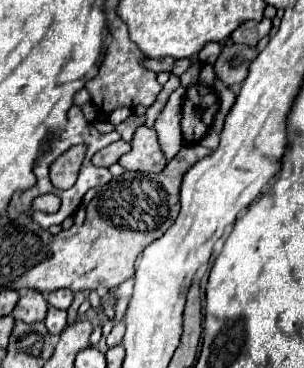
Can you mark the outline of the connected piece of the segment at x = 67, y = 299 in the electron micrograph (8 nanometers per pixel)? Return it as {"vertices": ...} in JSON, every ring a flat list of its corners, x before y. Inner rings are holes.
{"vertices":[[61,288,61,290,55,290,47,296,47,302,53,306,53,308,61,308,61,310,67,310,73,302,73,292,67,290,67,288]]}

